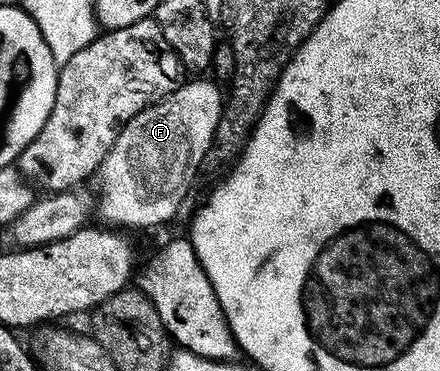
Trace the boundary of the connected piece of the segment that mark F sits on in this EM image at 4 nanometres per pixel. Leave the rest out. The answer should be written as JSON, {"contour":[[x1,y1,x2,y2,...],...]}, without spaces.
{"contour":[[192,78,180,85,178,90,174,90,168,96,163,96,160,100,156,100,150,106,146,106,138,114,134,114,134,118,130,118,130,122,126,122,126,126,118,134,118,138,114,142,114,146,106,154,106,158,100,163,98,173,98,181,100,180,100,212,109,220,107,222,112,226,119,226,121,229,126,228,152,228,155,224,164,224,173,215,177,215,180,203,184,201,193,191,192,183,198,180,200,176,200,167,202,166,202,158,206,158,206,150,210,150,212,139,214,138,214,130,218,126,220,117,224,114,224,105,226,103,225,93,220,93,220,88,215,84,217,81,204,80,208,78]]}

